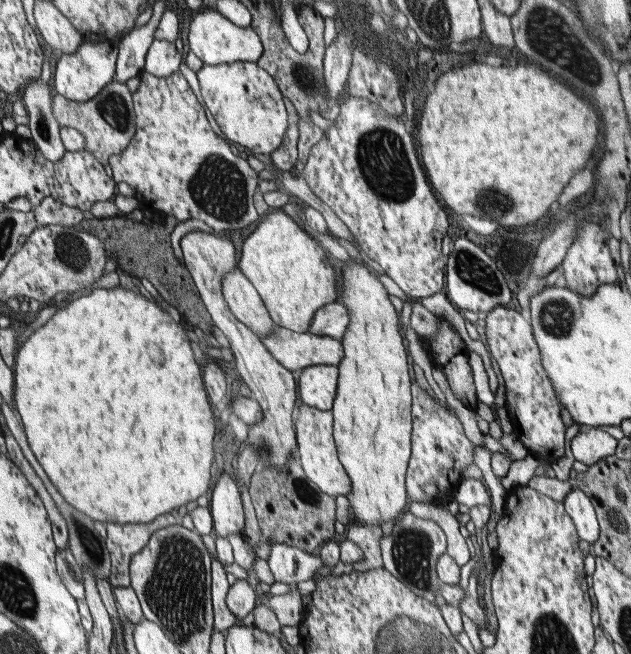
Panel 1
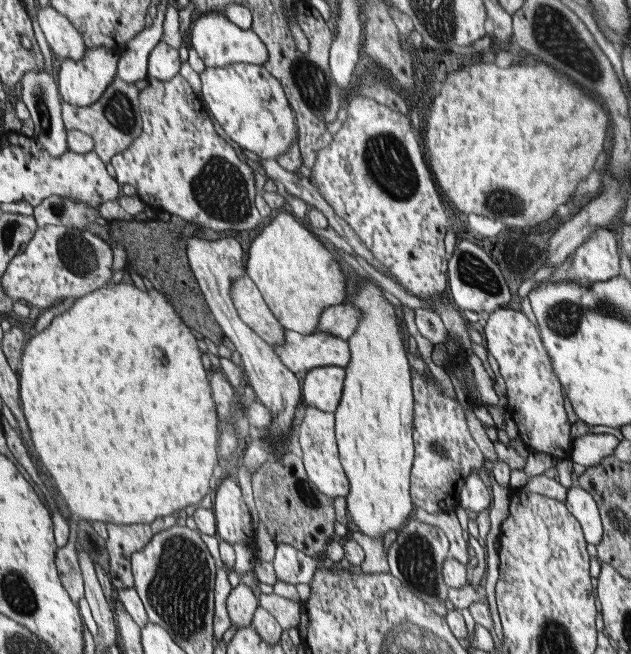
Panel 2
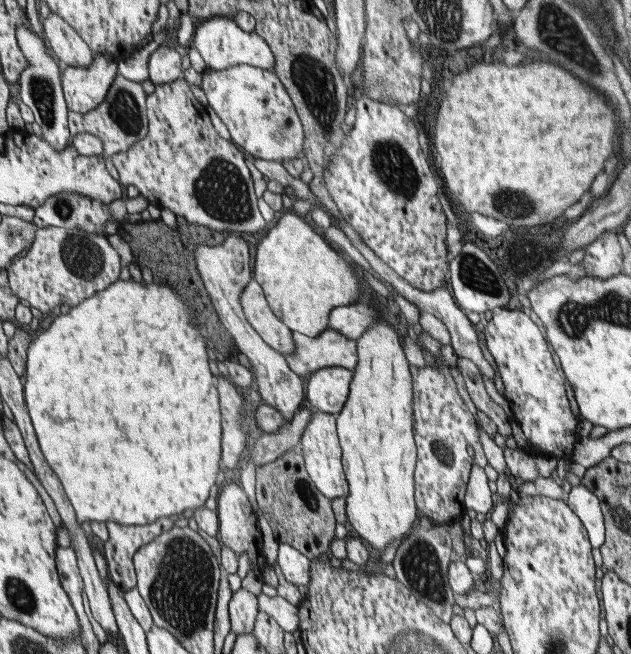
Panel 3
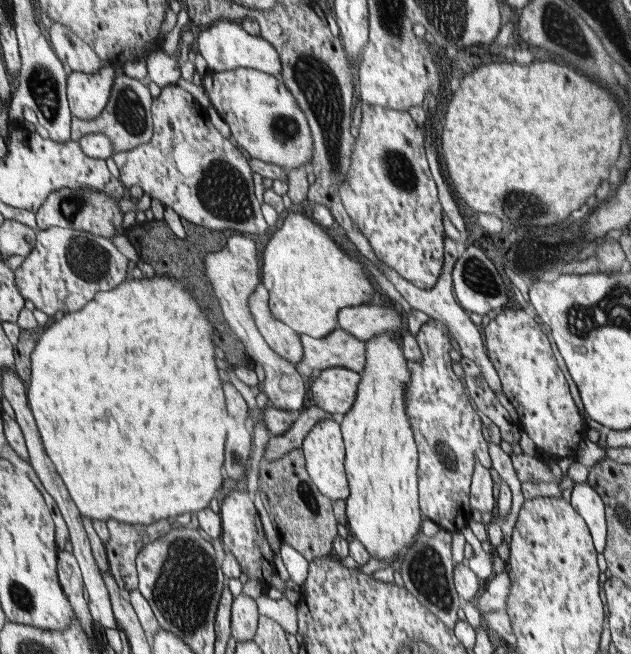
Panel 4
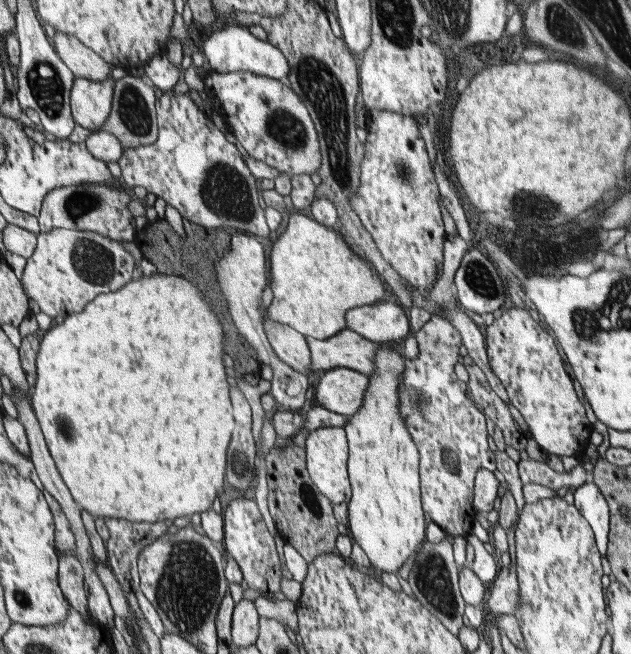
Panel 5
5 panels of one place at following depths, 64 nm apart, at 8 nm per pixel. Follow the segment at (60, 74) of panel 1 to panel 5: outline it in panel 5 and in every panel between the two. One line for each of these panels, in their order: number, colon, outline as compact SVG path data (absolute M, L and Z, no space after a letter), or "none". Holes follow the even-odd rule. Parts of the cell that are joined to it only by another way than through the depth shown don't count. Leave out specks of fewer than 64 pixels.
2: M87 46L85 56L79 60L65 58L59 66L59 72L57 72L59 98L71 106L77 106L77 108L91 106L93 102L97 102L101 98L101 94L107 90L109 82L115 80L113 78L115 76L115 62L117 62L117 52L109 50L107 46Z
3: M95 52L89 66L67 64L61 72L61 94L67 110L87 114L95 110L115 82L115 60L107 52Z
4: M103 62L103 66L93 74L77 70L67 74L65 98L71 116L85 120L97 118L103 112L103 106L107 106L107 98L111 98L111 88L115 84L113 76L115 70L111 68L111 62Z
5: M111 74L105 80L89 80L75 76L69 90L71 118L85 130L95 130L105 122L111 110L111 98L115 96Z

